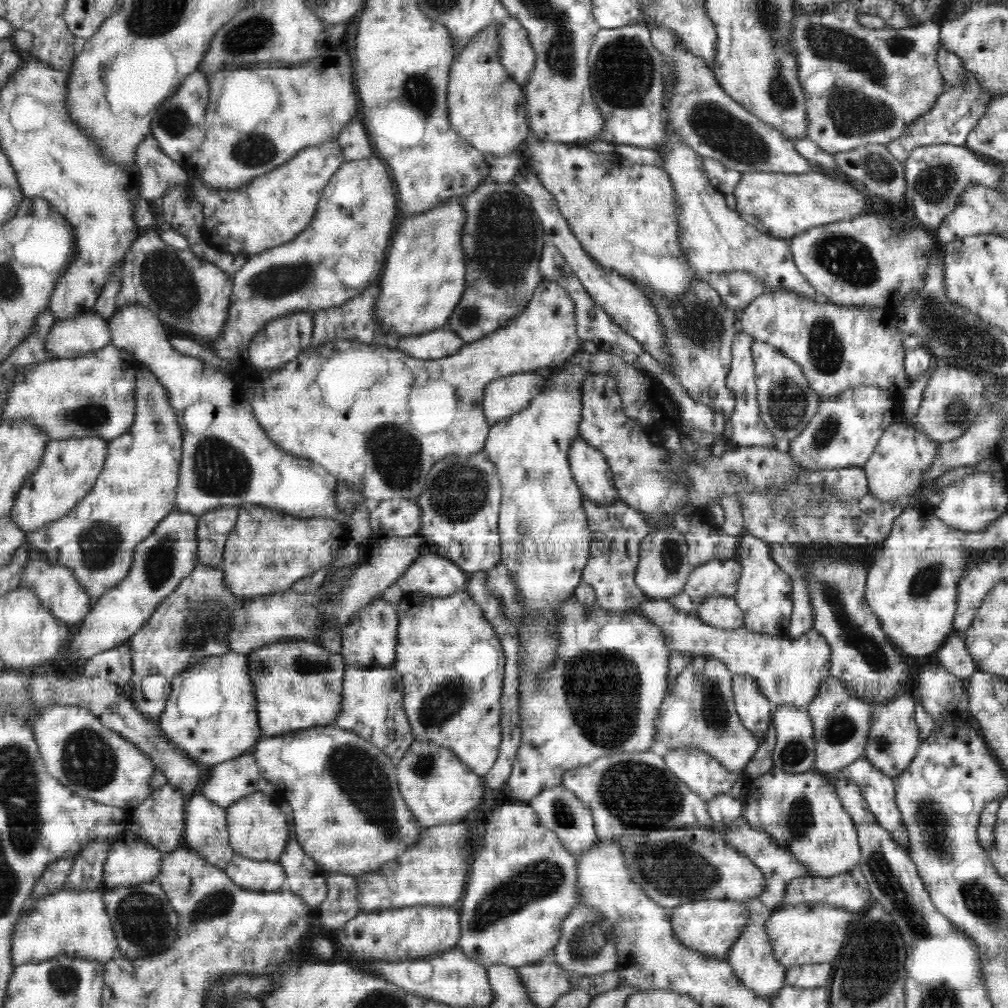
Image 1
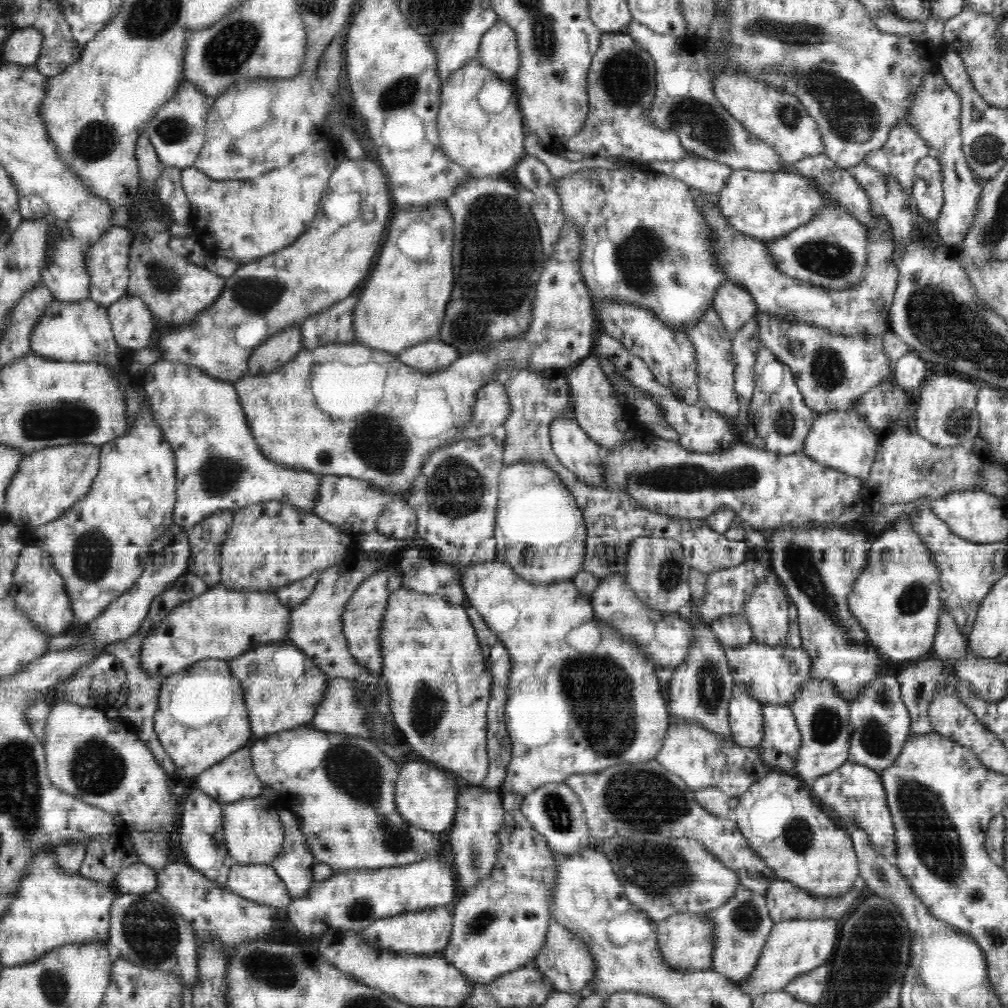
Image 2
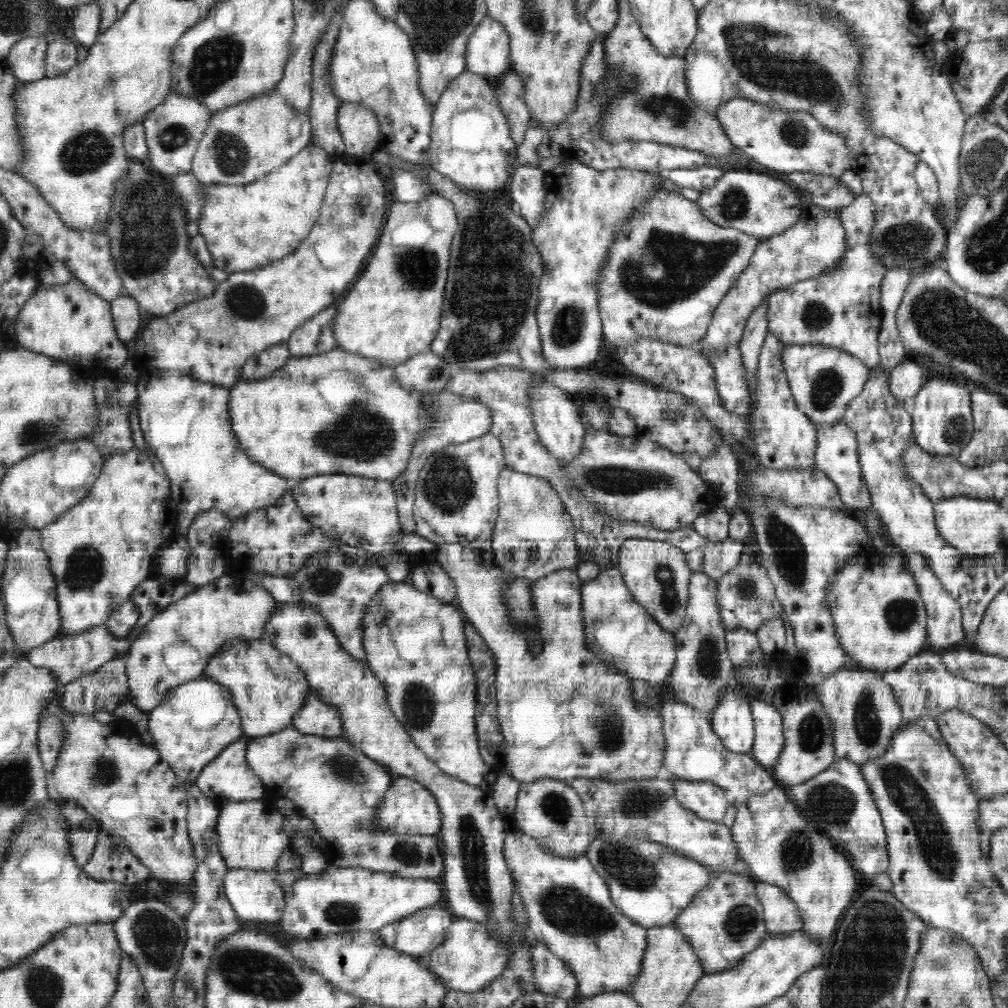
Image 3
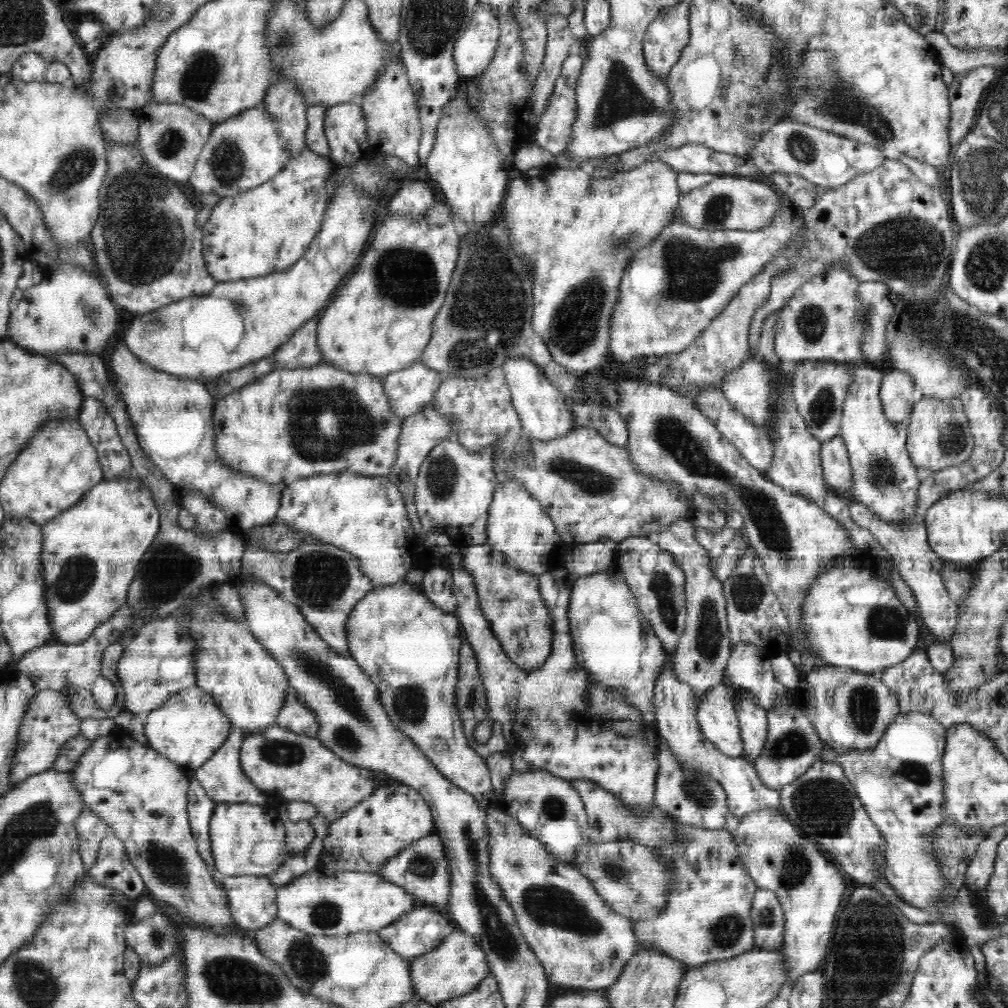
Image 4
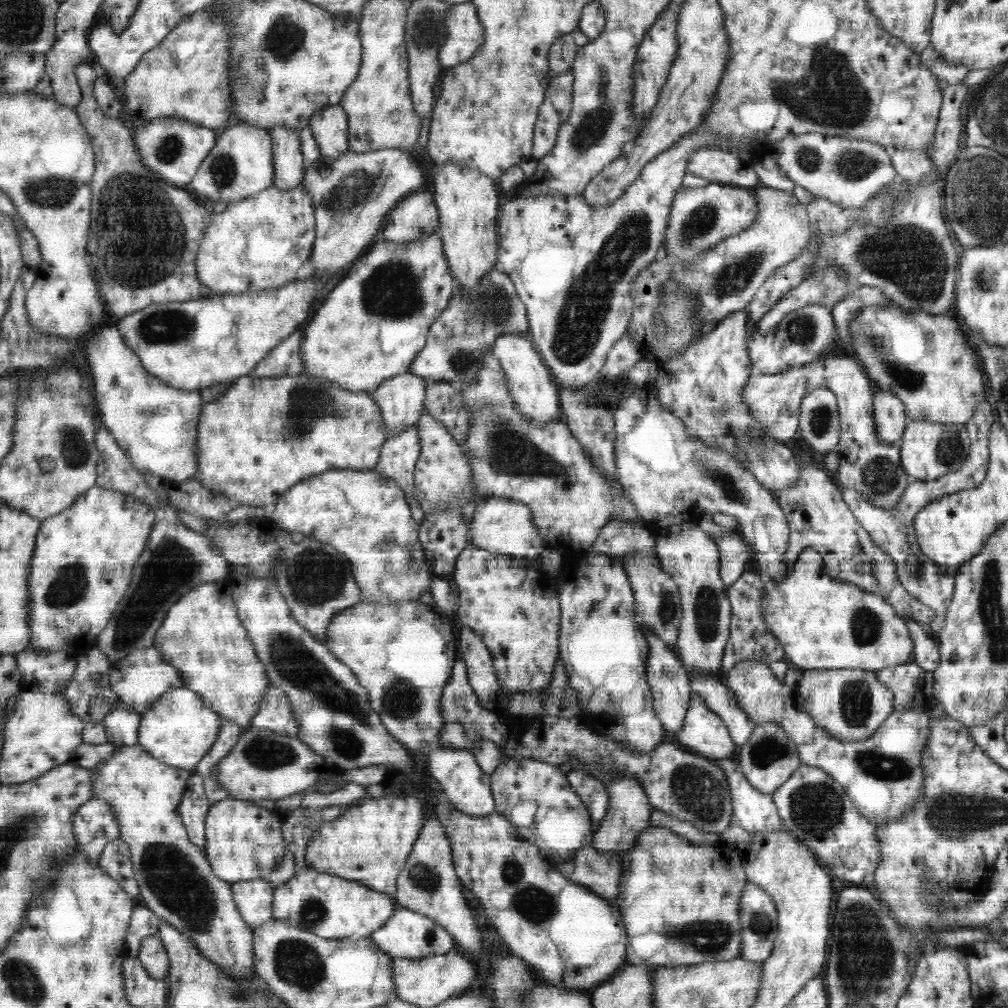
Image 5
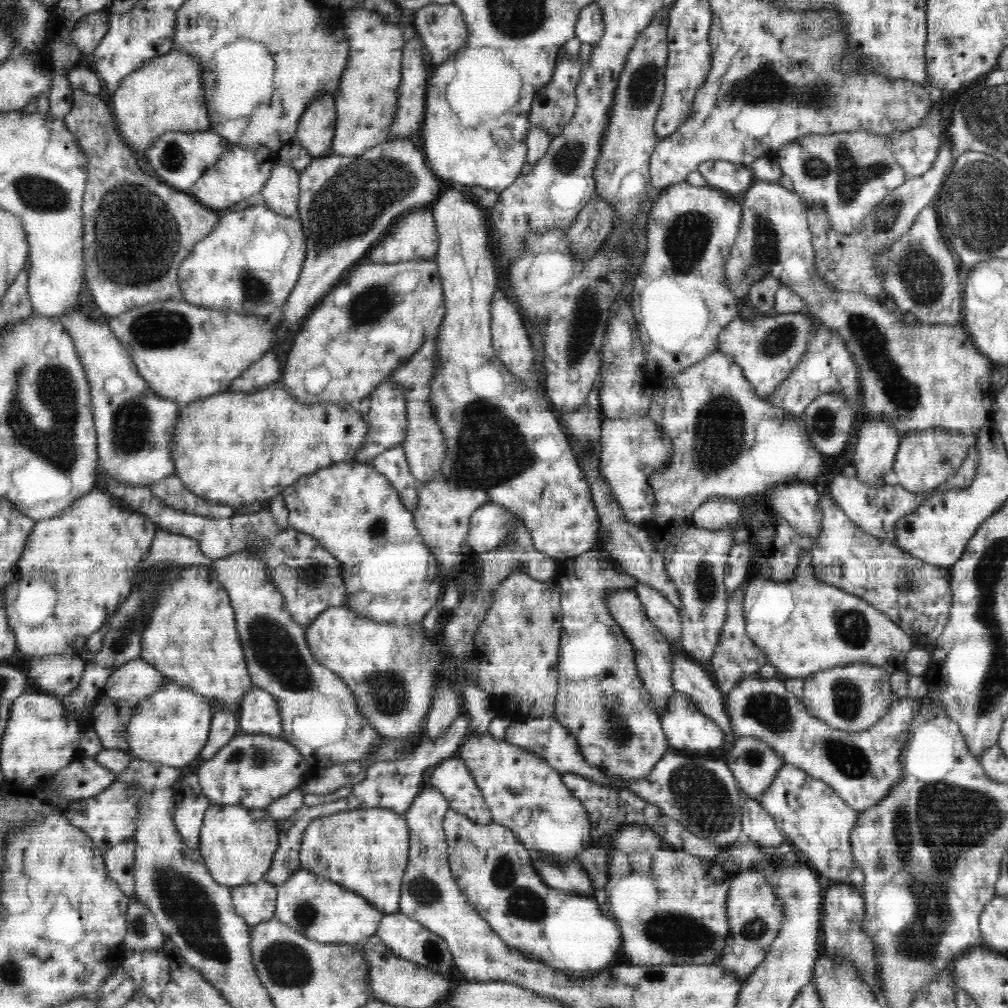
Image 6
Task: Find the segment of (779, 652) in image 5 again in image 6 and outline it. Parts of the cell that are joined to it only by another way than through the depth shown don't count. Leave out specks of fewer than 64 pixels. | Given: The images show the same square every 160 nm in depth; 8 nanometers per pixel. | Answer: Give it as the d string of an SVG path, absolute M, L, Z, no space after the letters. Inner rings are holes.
M744 585L741 588L731 591L728 598L727 619L720 631L717 647L710 658L710 670L714 676L715 684L719 691L726 696L730 690L749 676L758 673L766 662L766 655L753 644L748 638L745 629L744 617L742 614L742 603L744 602Z

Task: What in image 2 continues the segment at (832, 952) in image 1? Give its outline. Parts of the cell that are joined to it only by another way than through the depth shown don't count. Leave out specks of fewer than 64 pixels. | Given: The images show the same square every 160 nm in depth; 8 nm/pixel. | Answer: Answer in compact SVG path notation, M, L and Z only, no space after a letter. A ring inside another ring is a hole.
M834 919L776 922L752 974L736 985L739 985L742 992L750 993L752 997L766 992L785 990L784 986L791 980L824 964L826 958L832 954L836 940L838 940L838 924Z

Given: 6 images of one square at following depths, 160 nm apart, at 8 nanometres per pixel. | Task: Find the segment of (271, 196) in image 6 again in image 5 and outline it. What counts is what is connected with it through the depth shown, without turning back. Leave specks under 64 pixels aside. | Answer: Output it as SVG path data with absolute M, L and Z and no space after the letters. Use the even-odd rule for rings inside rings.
M274 126L269 131L273 142L273 186L280 191L297 188L303 182L303 154L299 131L283 126Z

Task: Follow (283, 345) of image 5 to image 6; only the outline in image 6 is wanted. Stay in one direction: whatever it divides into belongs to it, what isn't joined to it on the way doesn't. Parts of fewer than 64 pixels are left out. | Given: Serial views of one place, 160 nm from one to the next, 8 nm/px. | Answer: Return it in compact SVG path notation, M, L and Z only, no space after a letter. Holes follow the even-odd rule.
M268 350L244 370L238 378L235 378L226 391L253 394L260 388L280 380L281 374L282 366L278 361L278 355L272 350Z

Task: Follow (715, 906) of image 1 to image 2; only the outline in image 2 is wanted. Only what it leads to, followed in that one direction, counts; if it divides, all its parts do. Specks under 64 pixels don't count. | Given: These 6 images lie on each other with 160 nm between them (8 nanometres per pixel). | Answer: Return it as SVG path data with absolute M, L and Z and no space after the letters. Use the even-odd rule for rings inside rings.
M674 914L667 920L657 922L658 951L666 966L696 972L706 970L712 964L714 954L713 924L708 921L708 914L686 915Z

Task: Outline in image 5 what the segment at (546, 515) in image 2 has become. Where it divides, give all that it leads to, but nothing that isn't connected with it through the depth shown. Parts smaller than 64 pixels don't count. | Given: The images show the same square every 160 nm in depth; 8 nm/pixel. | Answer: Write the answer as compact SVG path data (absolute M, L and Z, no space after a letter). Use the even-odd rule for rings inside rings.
M487 497L472 513L469 522L470 543L478 548L500 554L505 558L524 558L532 568L537 568L540 562L539 554L547 547L535 522L532 522L530 507L522 502L514 502L504 498Z

